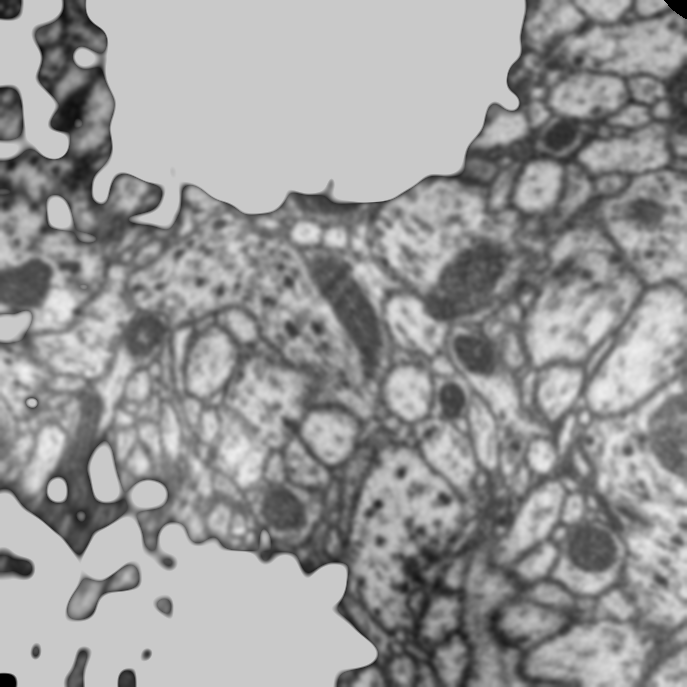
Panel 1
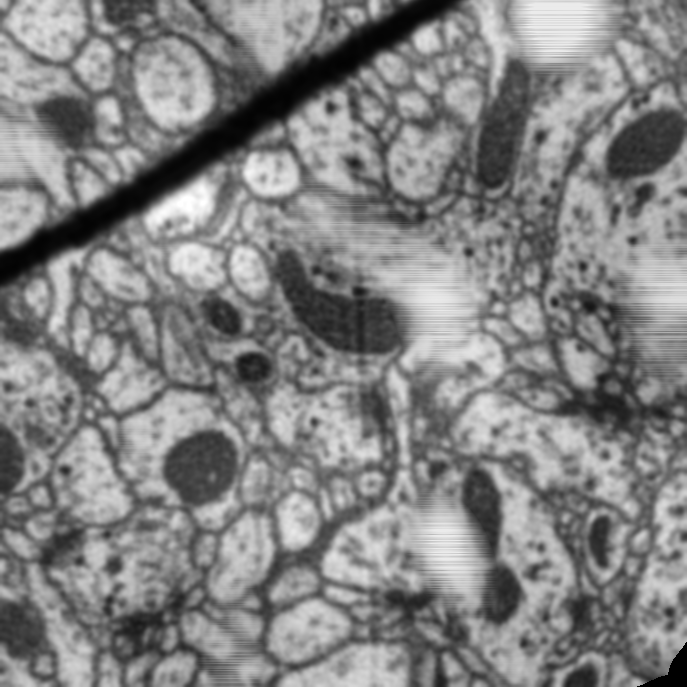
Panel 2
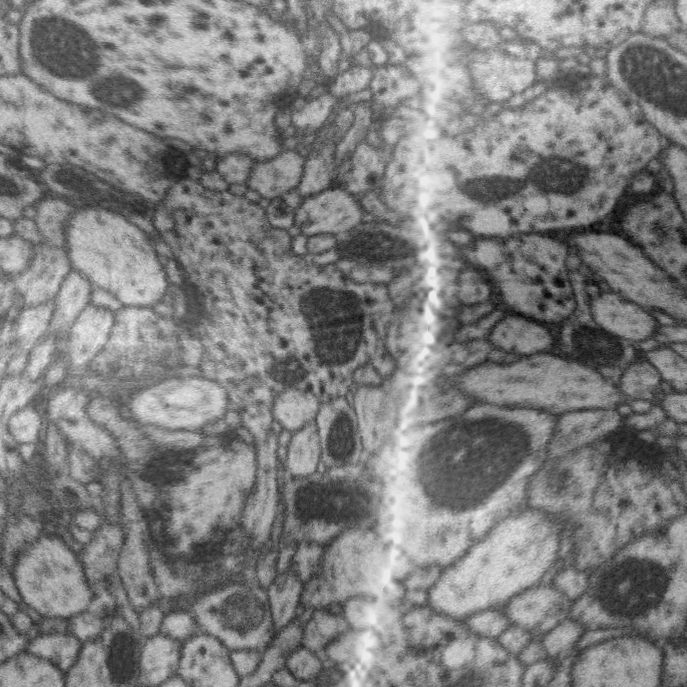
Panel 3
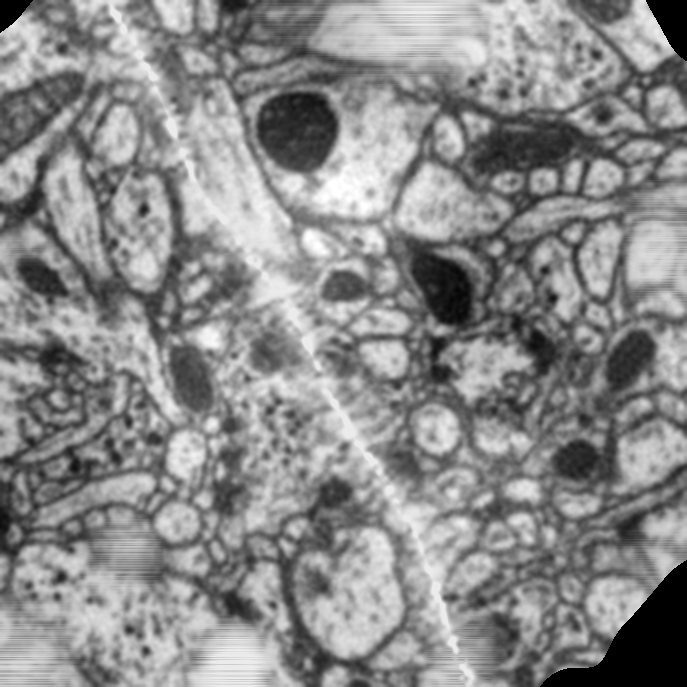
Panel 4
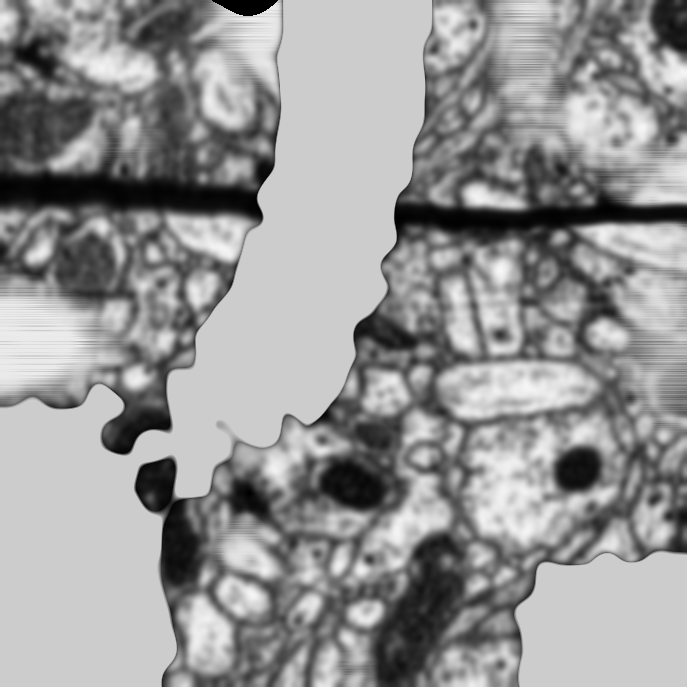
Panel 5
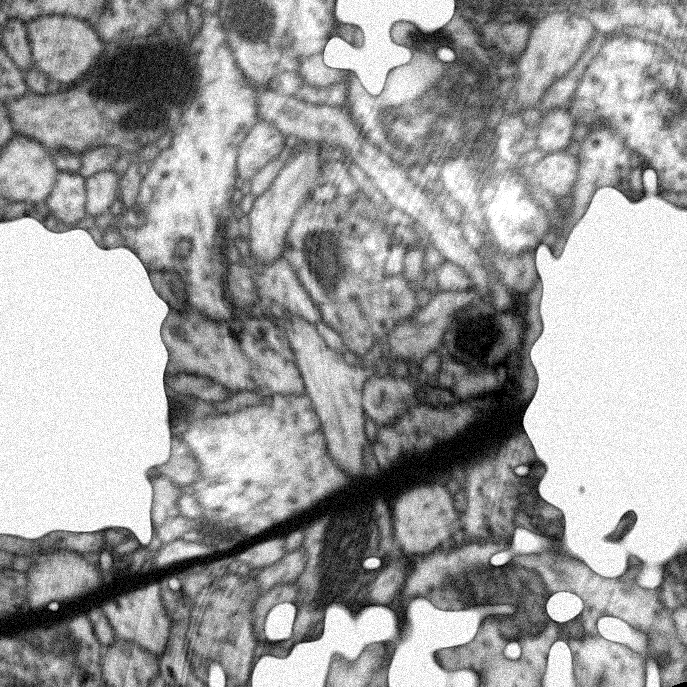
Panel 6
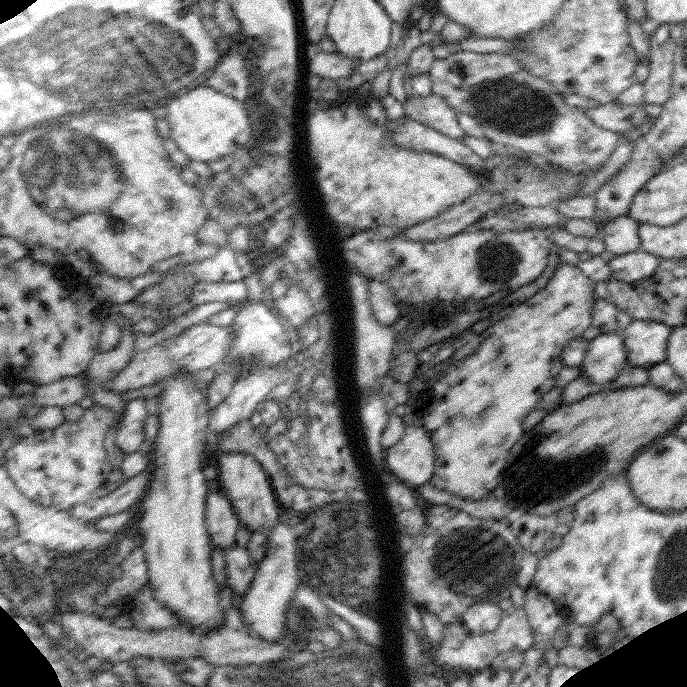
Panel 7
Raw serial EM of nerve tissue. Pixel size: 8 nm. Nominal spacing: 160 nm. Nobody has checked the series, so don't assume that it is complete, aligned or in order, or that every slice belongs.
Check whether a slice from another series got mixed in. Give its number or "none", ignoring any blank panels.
none

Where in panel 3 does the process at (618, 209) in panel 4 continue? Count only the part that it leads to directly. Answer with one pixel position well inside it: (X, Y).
(285, 594)

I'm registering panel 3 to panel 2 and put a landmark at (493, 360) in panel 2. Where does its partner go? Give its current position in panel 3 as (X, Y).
(345, 209)

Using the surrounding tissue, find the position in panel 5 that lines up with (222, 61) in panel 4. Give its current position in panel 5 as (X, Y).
(683, 466)

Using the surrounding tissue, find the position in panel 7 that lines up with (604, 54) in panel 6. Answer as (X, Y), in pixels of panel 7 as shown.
(211, 626)

